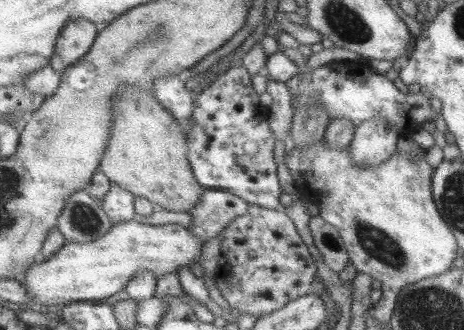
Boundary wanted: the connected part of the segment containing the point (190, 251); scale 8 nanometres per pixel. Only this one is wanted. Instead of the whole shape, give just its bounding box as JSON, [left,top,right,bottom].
[25,220,204,306]

